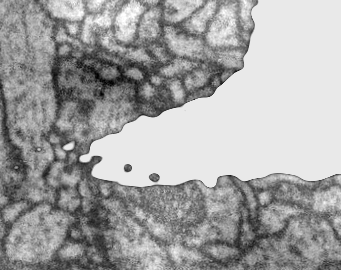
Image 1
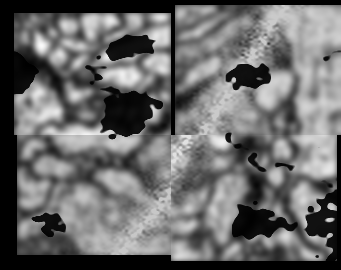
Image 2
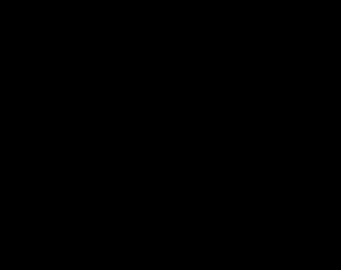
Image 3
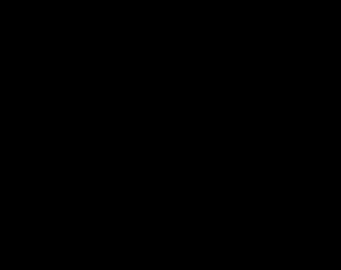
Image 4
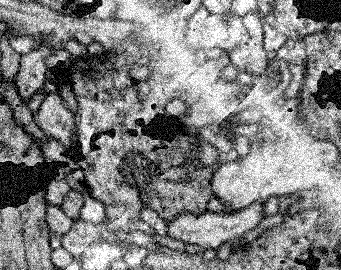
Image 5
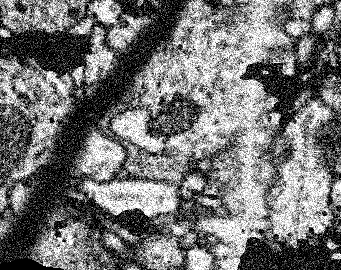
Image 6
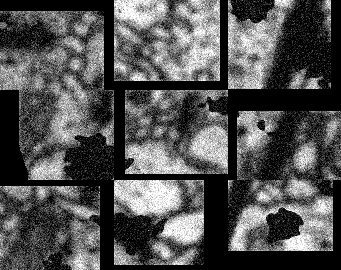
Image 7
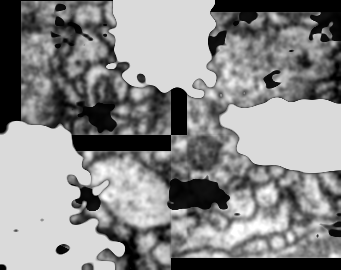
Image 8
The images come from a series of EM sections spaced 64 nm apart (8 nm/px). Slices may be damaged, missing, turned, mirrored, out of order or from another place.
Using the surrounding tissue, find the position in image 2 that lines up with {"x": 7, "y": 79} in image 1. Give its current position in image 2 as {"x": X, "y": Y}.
{"x": 338, "y": 65}

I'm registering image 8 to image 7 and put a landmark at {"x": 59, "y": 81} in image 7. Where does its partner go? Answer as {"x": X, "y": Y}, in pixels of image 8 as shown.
{"x": 49, "y": 68}

